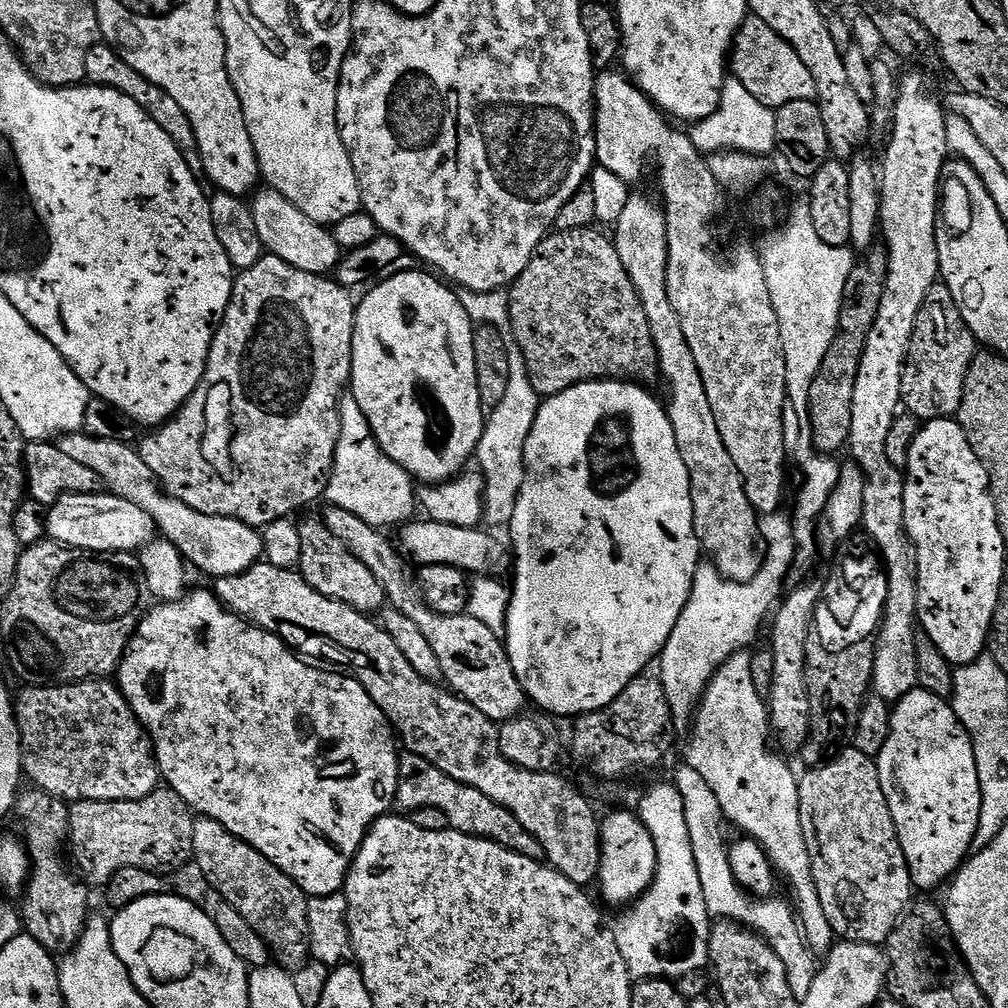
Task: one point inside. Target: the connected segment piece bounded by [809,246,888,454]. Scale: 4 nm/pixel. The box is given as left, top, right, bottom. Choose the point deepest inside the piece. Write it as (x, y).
(830, 402)

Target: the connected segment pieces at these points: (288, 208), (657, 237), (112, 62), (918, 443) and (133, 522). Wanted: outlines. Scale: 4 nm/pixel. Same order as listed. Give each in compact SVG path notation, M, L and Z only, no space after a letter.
M267 186L261 187L251 197L250 207L258 238L262 238L262 246L267 255L282 258L282 262L290 262L290 266L306 270L315 276L331 273L340 263L342 249L332 237L331 231L325 225L306 218L306 214L302 214L302 210L298 210L298 206L294 206L294 202L290 202L282 194Z
M632 194L629 195L622 215L618 217L614 232L616 232L614 243L618 250L618 258L622 258L622 266L626 266L626 274L630 274L630 282L634 282L634 290L638 290L642 310L646 310L646 322L650 322L650 334L654 338L654 346L660 363L660 376L668 383L666 411L670 418L670 426L674 426L674 438L678 442L682 462L686 462L686 470L690 474L696 537L703 555L716 566L722 576L735 583L750 583L760 576L758 575L760 552L756 549L758 513L748 500L744 489L744 479L740 477L734 466L734 458L730 458L730 450L726 450L726 442L722 442L722 434L718 434L718 422L714 422L714 410L710 410L710 398L706 398L706 386L702 386L702 374L698 374L698 364L694 362L694 354L690 354L690 346L686 346L686 334L682 334L682 322L678 322L678 314L674 314L674 306L670 306L670 294L666 294L667 215L663 207L659 203L655 204L650 197Z
M97 42L92 47L90 54L86 54L86 80L87 83L96 84L99 88L113 88L126 94L126 98L134 98L134 102L138 102L138 106L142 106L142 110L146 110L146 114L150 114L150 118L154 118L154 122L158 122L158 126L162 126L162 130L170 134L174 146L178 146L182 158L186 158L186 166L190 166L192 173L198 178L204 176L198 142L194 138L194 126L190 126L190 118L186 118L186 110L182 110L182 106L178 106L178 102L174 102L174 98L170 98L166 90L154 86L154 82L138 74L138 70L134 70L134 66L125 62L115 48L110 48L103 42Z
M949 418L947 420L929 420L921 427L919 434L914 438L914 446L910 446L910 454L908 455L908 466L904 478L904 525L908 531L908 538L912 541L914 555L916 558L916 589L918 590L918 606L916 607L916 619L919 627L922 629L923 635L930 638L930 642L934 642L934 646L938 646L938 650L942 650L942 654L948 659L949 664L959 666L962 664L969 664L977 660L979 656L985 655L988 646L988 634L992 631L992 619L996 616L996 607L1000 601L1000 590L1005 587L1006 580L1004 580L1004 544L1006 544L1006 537L1000 533L1000 520L996 517L996 503L992 501L992 486L988 482L988 475L982 466L982 462L974 454L974 450L970 446L970 442L966 438L966 434L962 430L959 419Z
M93 494L91 496L64 496L48 509L48 536L55 543L87 552L131 552L144 547L157 535L155 521L121 496Z

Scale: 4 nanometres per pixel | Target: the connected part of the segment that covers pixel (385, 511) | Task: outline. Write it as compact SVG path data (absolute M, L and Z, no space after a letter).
M350 392L340 398L340 436L324 496L333 507L349 510L381 530L410 520L418 504L413 477L378 447L358 400Z

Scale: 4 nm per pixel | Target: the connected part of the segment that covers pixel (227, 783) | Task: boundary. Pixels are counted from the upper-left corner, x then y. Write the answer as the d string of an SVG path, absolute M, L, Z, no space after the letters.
M215 591L208 592L192 592L180 597L179 600L169 600L167 602L157 603L156 609L149 611L141 620L140 625L136 628L136 635L132 637L128 644L124 655L120 657L118 665L118 687L120 693L126 698L126 702L132 708L132 713L136 719L140 721L140 727L144 729L147 737L152 742L152 750L156 753L156 765L160 768L160 775L163 783L167 787L173 788L193 813L199 814L201 817L209 820L217 820L222 822L222 826L226 826L226 830L230 830L230 834L234 834L238 838L245 840L250 846L254 846L254 850L258 850L267 860L274 862L274 866L278 866L278 870L282 870L296 885L304 891L308 897L326 896L339 893L344 886L344 880L348 877L348 871L352 865L352 860L356 857L357 850L362 846L364 835L367 834L372 823L379 816L389 815L390 809L396 803L396 791L398 790L398 778L400 777L400 758L401 753L396 752L396 744L398 748L398 736L394 731L392 724L386 718L386 714L382 714L382 710L378 710L378 706L374 702L374 698L370 698L370 694L366 694L366 690L359 684L354 677L347 674L341 674L336 670L325 670L323 667L317 666L315 663L309 662L307 659L301 658L297 653L285 644L281 636L274 635L273 632L268 632L265 628L258 628L255 624L243 620L240 616L235 616L229 612L224 604L217 598Z

